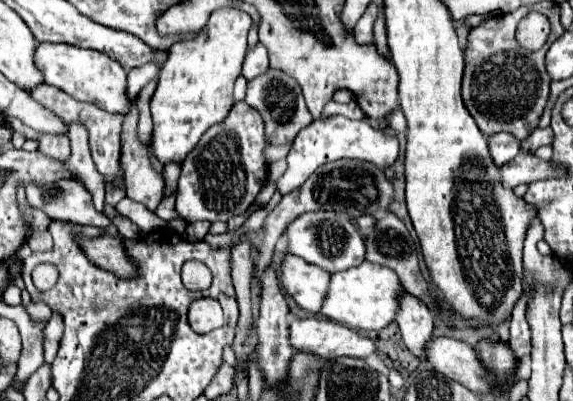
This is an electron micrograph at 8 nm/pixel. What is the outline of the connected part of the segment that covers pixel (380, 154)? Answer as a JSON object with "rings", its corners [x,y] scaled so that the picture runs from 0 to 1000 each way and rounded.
{"rings":[[[597,287],[565,292],[565,297],[558,292],[558,297],[548,297],[538,317],[531,317],[520,332],[520,342],[513,347],[510,372],[499,392],[503,421],[482,451],[482,466],[492,486],[499,476],[506,481],[506,471],[517,471],[520,461],[527,461],[534,451],[534,441],[541,441],[558,411],[565,411],[572,401],[586,401],[586,397],[635,397],[635,401],[649,401],[653,411],[670,416],[670,411],[688,406],[691,392],[695,392],[695,347],[688,337],[677,337],[670,327],[646,317],[646,307],[639,297],[614,302]]]}

